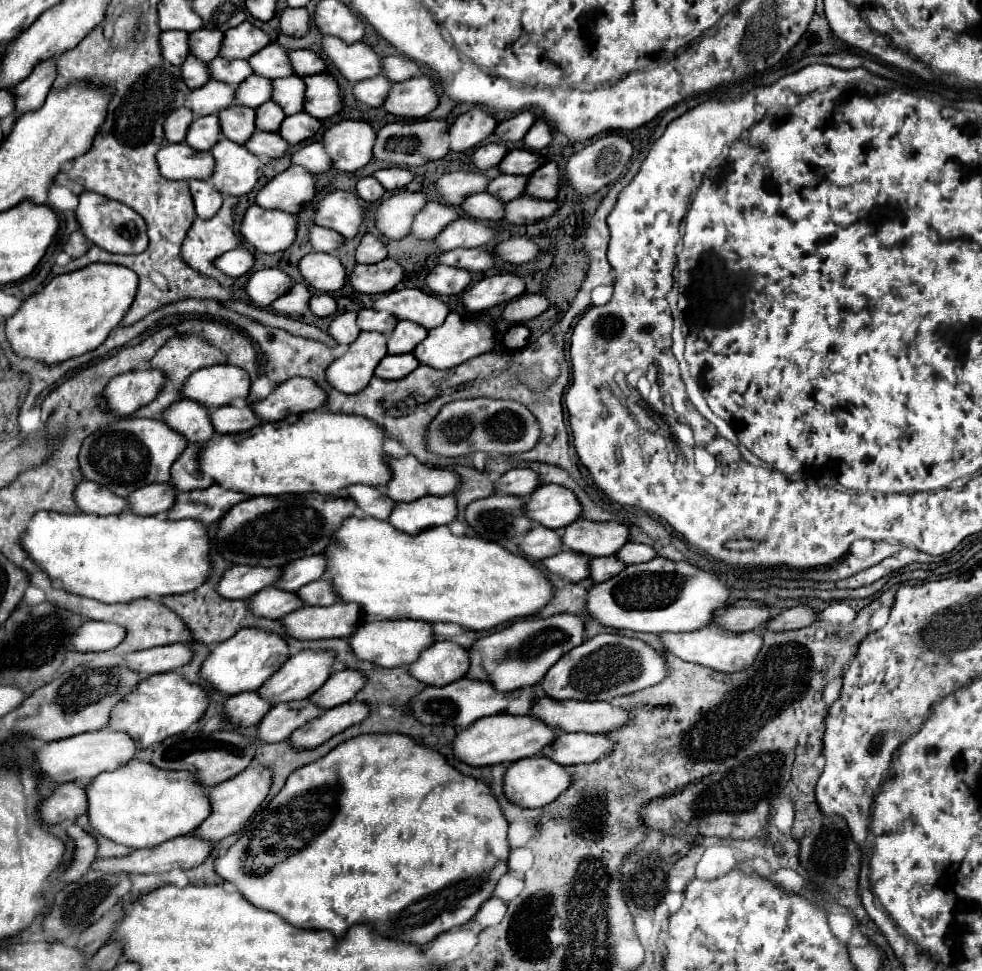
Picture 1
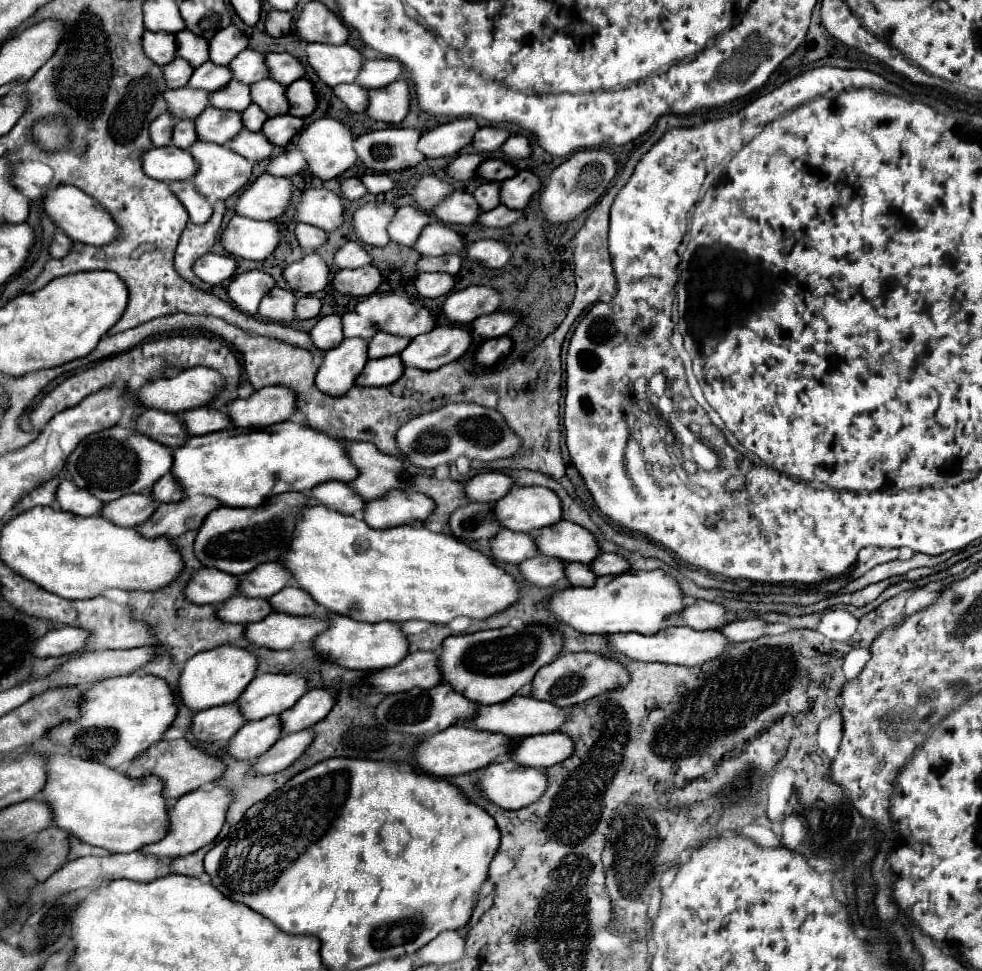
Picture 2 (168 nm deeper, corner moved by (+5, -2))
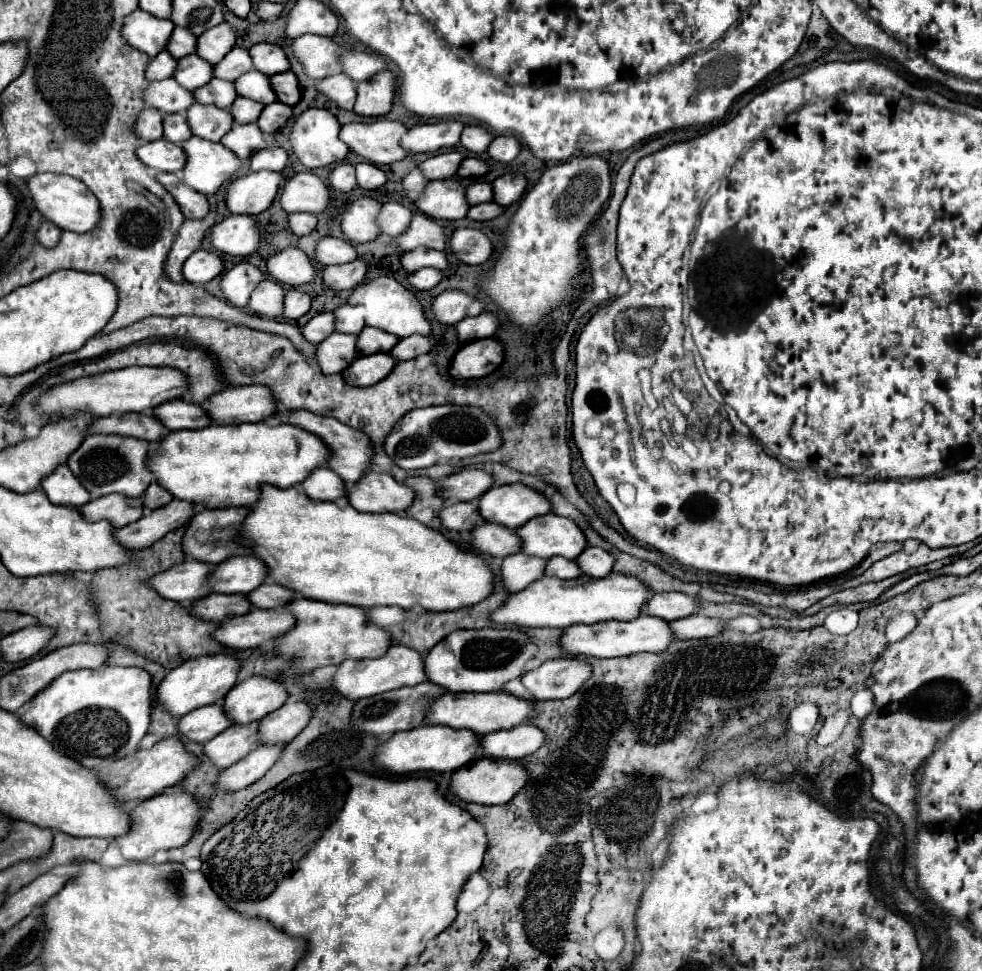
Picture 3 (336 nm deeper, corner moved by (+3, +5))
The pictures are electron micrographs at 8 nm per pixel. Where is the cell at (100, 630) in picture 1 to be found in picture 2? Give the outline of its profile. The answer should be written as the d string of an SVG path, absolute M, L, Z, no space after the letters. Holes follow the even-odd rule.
M61 627L45 633L37 645L33 645L35 657L59 657L59 655L73 655L79 653L87 641L89 633L77 627Z

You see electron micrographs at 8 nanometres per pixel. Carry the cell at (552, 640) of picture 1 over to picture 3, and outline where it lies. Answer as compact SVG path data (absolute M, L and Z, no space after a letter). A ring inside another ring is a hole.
M515 626L481 628L481 630L455 630L449 636L445 636L443 642L439 642L439 646L433 646L433 650L425 656L427 680L443 686L449 692L475 692L475 690L497 692L497 690L505 688L507 682L521 678L525 674L525 664L531 658L535 658L535 652L537 652L535 642Z

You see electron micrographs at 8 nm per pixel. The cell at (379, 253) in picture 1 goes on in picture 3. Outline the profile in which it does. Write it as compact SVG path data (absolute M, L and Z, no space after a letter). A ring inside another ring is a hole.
M323 238L317 244L317 262L329 266L329 264L345 264L353 262L357 258L357 250L351 242L341 238Z

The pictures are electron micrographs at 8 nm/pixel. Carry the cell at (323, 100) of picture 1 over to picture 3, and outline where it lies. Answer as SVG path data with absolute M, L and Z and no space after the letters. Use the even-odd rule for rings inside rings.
M289 70L283 74L275 74L271 76L271 86L279 98L279 102L295 106L301 100L301 88L299 88L299 80L297 76Z

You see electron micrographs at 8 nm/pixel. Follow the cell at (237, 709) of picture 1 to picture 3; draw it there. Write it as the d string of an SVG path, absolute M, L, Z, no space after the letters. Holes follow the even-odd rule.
M209 704L209 706L201 706L199 710L193 710L189 714L185 714L179 720L179 730L195 742L207 742L211 738L215 738L219 732L227 730L227 726L231 726L231 718L225 714L221 704Z

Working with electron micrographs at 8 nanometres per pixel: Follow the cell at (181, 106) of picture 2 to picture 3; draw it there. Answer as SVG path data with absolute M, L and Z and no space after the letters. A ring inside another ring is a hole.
M175 78L151 82L147 86L147 90L143 92L143 98L147 98L147 104L151 108L157 108L163 114L183 112L195 102L193 92L189 92L181 84L177 84Z

